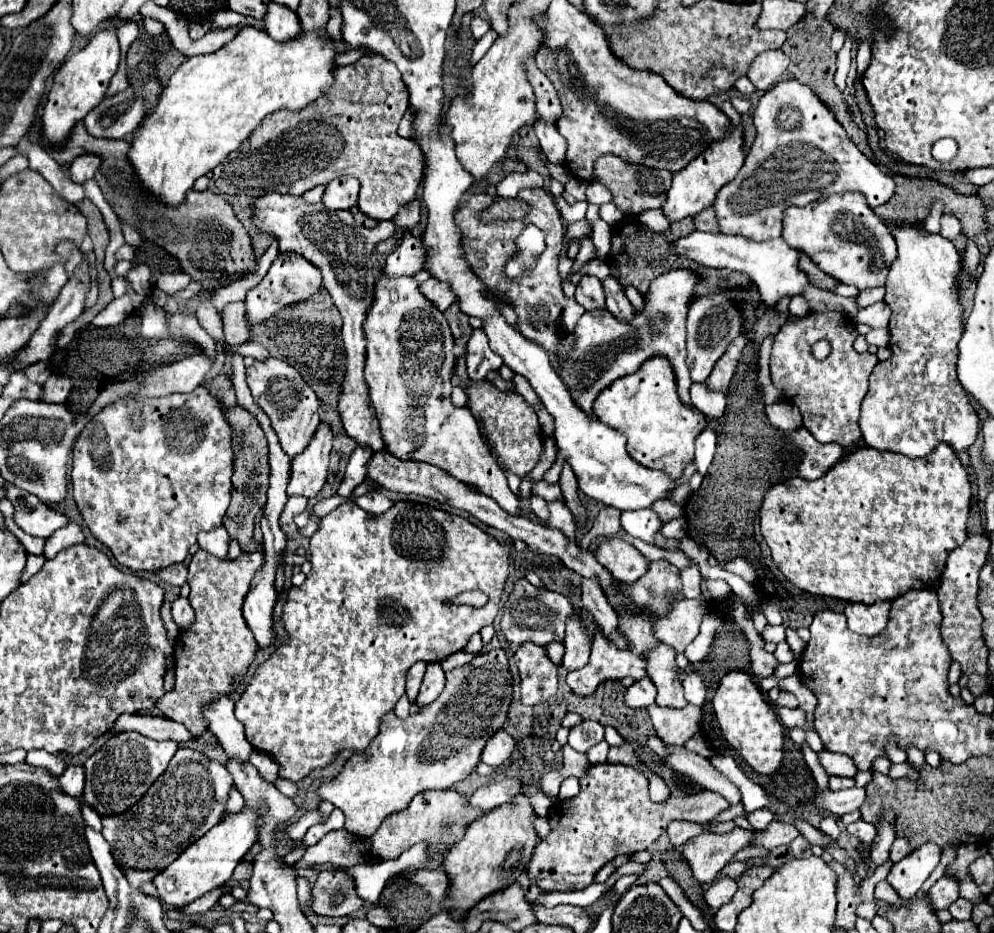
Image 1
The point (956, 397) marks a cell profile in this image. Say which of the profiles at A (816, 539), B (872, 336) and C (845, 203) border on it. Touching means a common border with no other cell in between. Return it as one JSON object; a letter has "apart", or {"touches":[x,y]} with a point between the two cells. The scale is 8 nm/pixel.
{"A":{"touches":[908,456]},"B":{"touches":[889,337]},"C":{"touches":[896,251]}}

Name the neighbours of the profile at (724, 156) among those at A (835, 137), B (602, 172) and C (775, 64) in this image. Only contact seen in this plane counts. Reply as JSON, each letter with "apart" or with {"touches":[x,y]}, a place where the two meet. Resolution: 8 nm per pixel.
{"A":{"touches":[729,181]},"B":{"touches":[668,190]},"C":"apart"}

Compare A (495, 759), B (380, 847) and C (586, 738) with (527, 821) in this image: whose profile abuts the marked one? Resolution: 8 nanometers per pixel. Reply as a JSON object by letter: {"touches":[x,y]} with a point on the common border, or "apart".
{"A":"apart","B":{"touches":[465,831]},"C":"apart"}

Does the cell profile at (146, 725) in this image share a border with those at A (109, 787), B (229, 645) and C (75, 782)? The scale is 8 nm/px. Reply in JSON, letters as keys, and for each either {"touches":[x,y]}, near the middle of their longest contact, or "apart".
{"A":{"touches":[149,737]},"B":{"touches":[180,723]},"C":"apart"}

